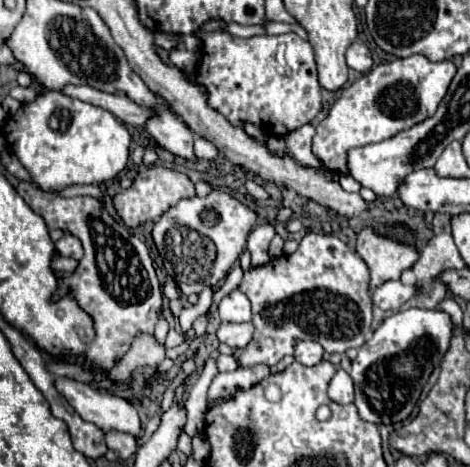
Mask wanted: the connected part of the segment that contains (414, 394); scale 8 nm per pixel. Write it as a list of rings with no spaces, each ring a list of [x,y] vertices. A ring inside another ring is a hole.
[[[410,308],[404,312],[394,312],[386,318],[380,328],[374,330],[372,338],[358,350],[356,360],[352,362],[350,376],[354,378],[356,388],[356,408],[362,420],[372,424],[400,424],[404,422],[430,378],[434,364],[440,364],[440,358],[448,350],[450,338],[454,334],[454,326],[450,316],[442,310],[422,310]],[[388,366],[410,366],[410,380],[398,376]],[[410,386],[410,394],[408,394]]]

